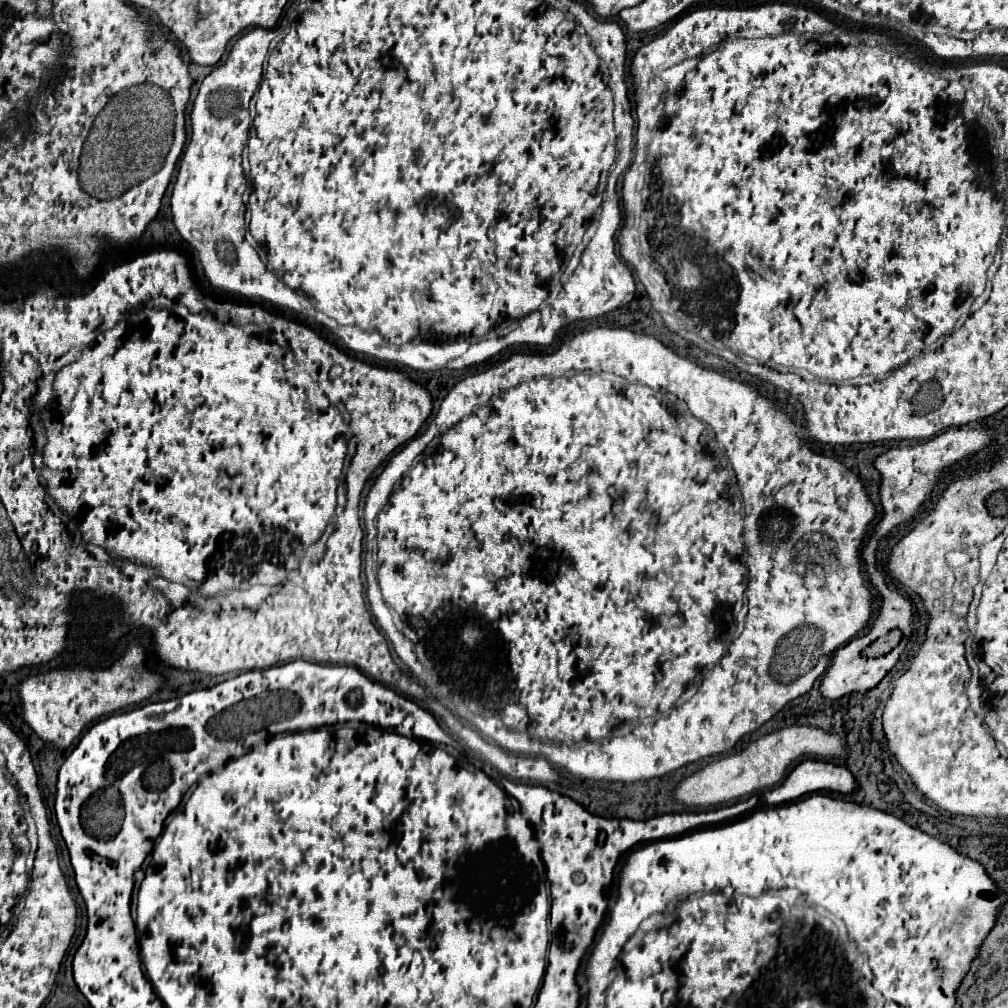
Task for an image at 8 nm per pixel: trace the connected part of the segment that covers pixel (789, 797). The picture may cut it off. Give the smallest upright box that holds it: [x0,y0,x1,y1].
[765,759,857,806]

